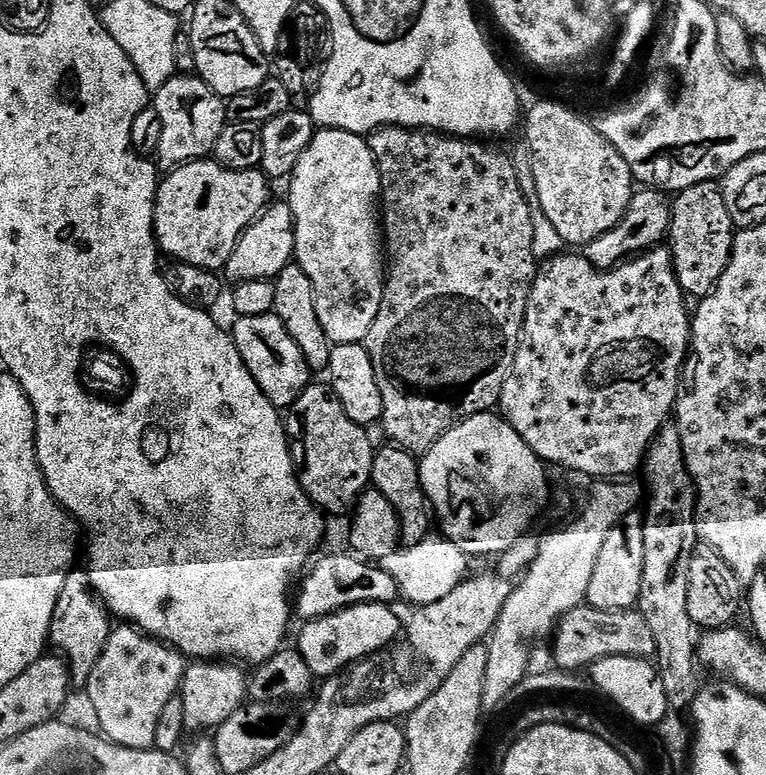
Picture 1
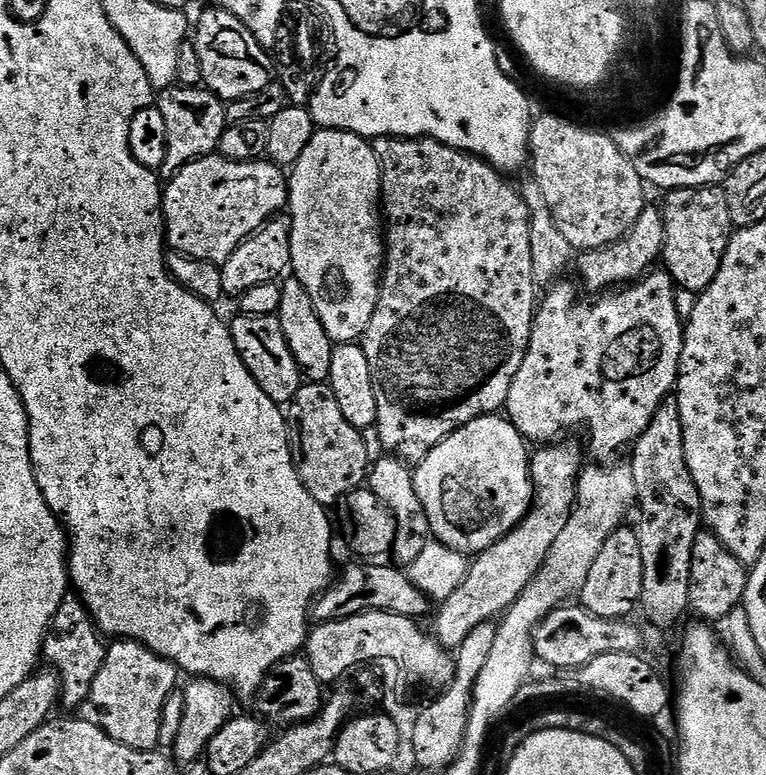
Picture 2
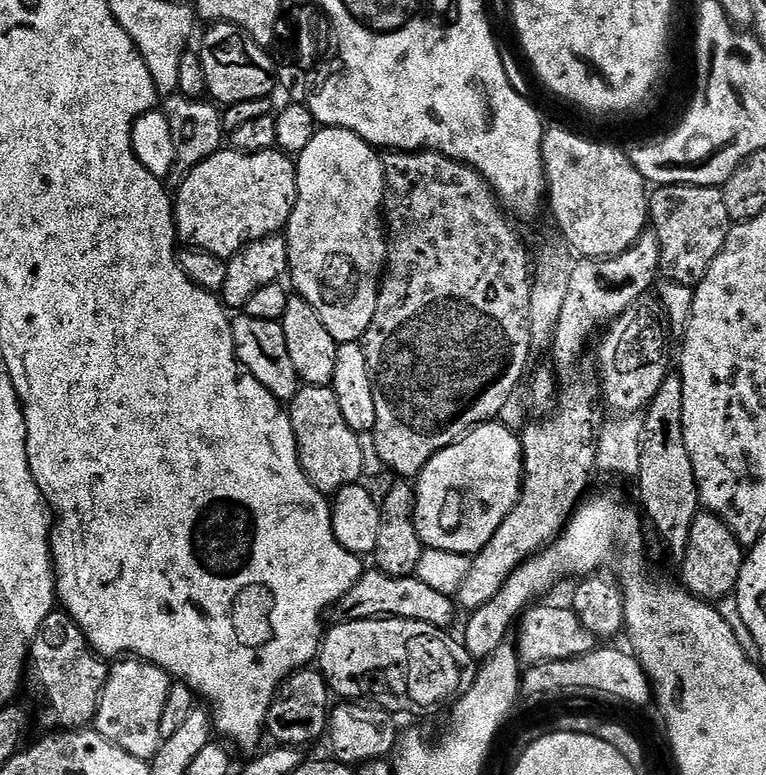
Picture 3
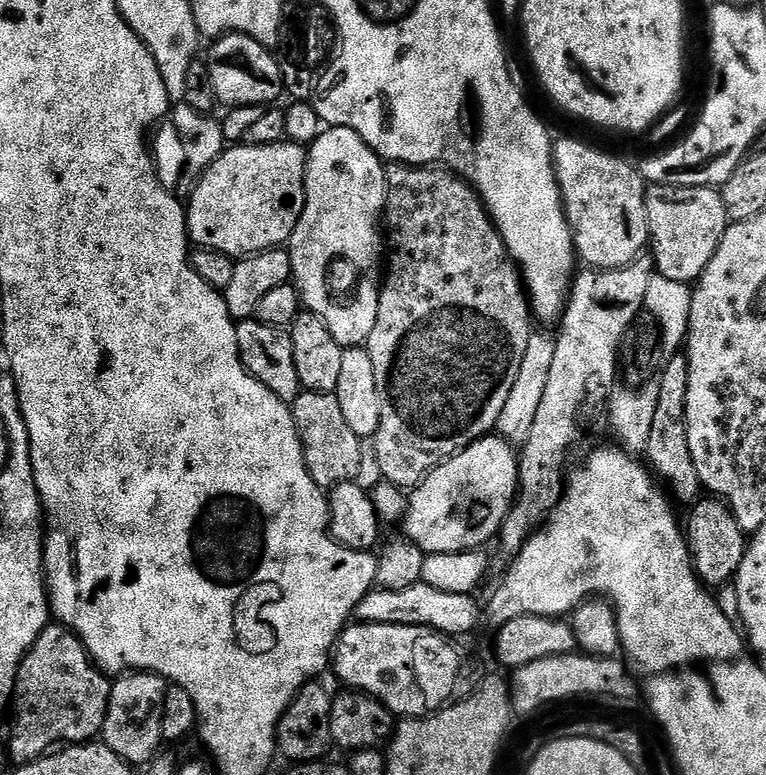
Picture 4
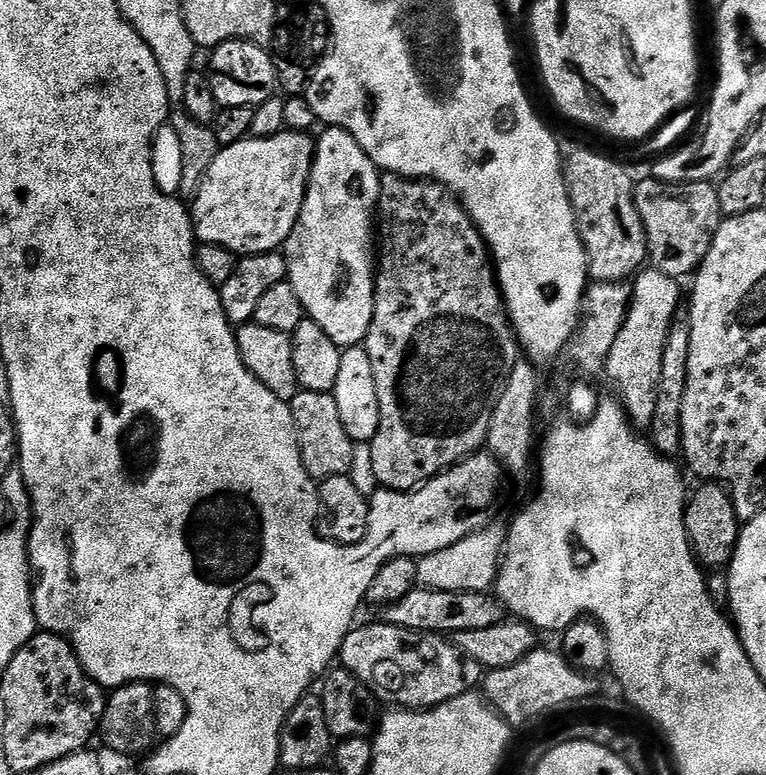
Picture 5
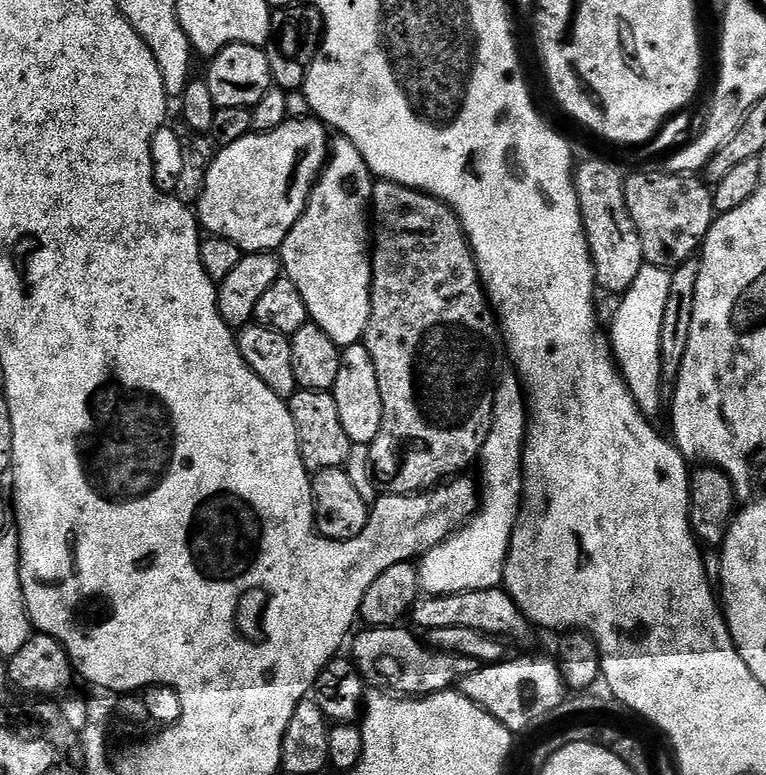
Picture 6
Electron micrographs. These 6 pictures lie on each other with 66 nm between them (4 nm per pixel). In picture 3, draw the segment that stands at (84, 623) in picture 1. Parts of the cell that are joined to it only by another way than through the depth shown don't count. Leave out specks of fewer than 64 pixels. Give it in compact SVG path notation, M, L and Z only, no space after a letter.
M53 610L34 638L26 676L40 684L41 694L48 699L48 709L44 712L46 723L53 724L51 727L56 730L84 730L95 721L108 670L109 665L93 652L74 618L63 610Z

